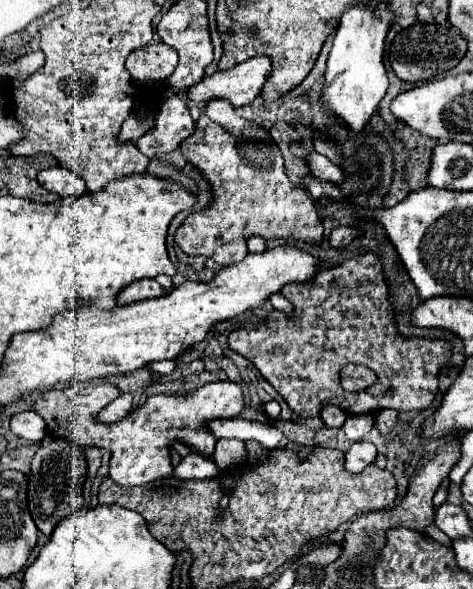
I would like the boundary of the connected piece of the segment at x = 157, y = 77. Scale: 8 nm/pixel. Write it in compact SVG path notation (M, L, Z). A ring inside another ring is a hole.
M149 43L141 49L129 53L125 69L131 73L131 79L137 83L159 85L163 83L177 67L177 51L165 43Z

